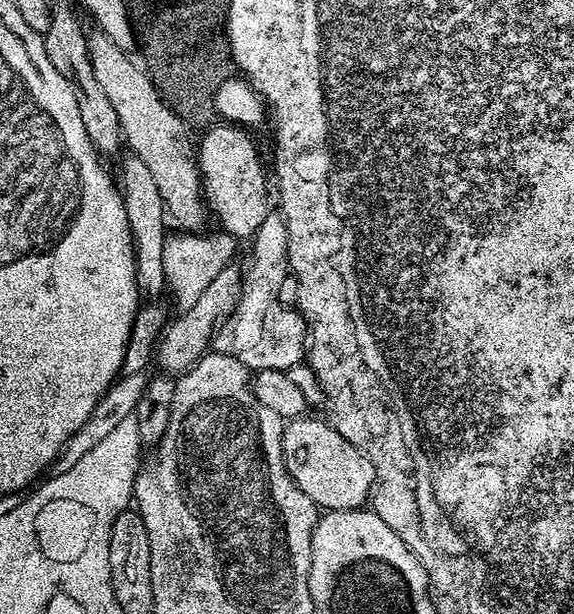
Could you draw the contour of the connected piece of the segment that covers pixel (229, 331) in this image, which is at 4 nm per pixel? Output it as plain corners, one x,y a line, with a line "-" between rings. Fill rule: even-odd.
270,210
264,222
252,238
252,258
247,263
242,277
241,296
232,315
226,319
215,333
214,346
217,351
227,353
251,372
260,369
280,369
288,371
294,365
303,363
308,350
308,325
302,313
293,307
284,306
277,299
276,287
289,275
288,228
281,211

